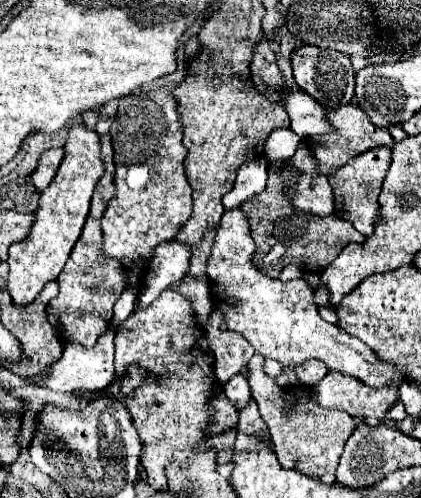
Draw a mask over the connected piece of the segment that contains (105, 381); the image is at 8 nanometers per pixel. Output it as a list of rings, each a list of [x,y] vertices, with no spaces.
[[[108,326],[106,332],[100,334],[100,340],[94,348],[84,348],[78,342],[64,342],[62,344],[62,358],[56,364],[50,364],[50,368],[44,370],[46,378],[38,382],[42,388],[50,388],[56,392],[76,392],[76,390],[88,390],[98,392],[106,388],[114,380],[114,326]]]

